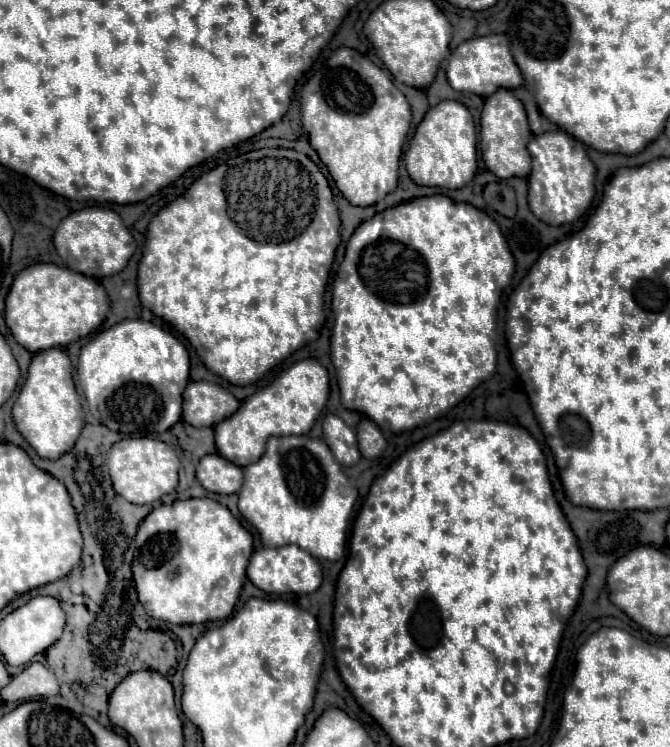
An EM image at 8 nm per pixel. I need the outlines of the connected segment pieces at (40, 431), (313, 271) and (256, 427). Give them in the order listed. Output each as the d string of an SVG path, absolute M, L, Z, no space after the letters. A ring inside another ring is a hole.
M49 348L33 356L25 384L13 404L13 420L31 448L43 458L55 460L73 448L81 428L85 426L85 416L73 384L71 360L61 348Z
M275 148L275 150L261 150L263 154L255 160L247 160L245 164L239 162L225 162L213 168L211 172L203 174L197 178L187 192L183 192L179 198L175 198L171 204L167 204L163 210L159 210L153 220L149 222L147 228L147 242L145 242L145 252L139 262L139 278L137 278L137 288L141 296L141 304L149 308L155 316L163 318L169 322L177 332L187 336L189 344L197 350L197 356L203 360L203 364L219 374L223 380L237 384L237 386L247 386L257 382L263 374L267 374L275 364L279 364L283 358L305 346L307 342L315 340L319 336L319 328L323 324L323 294L329 278L329 270L333 264L335 248L341 242L339 228L339 212L333 200L331 186L325 178L325 174L319 170L319 166L305 154L299 154L295 150L285 150L285 148ZM237 228L247 228L245 236L237 232Z
M313 358L301 360L287 368L275 382L267 388L261 388L247 400L241 408L215 426L215 444L221 456L233 460L237 466L253 464L265 452L265 442L269 436L289 436L289 434L307 434L321 414L329 398L329 374Z

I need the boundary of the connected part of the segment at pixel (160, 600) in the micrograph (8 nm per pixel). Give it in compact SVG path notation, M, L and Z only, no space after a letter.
M189 498L157 506L141 522L133 548L133 580L145 612L169 624L201 624L231 616L247 578L245 568L253 552L253 536L221 502L211 498Z

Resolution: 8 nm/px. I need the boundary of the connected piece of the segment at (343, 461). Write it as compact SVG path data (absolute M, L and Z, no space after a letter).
M335 414L325 416L323 420L323 438L329 444L341 466L353 466L359 462L359 448L355 432Z

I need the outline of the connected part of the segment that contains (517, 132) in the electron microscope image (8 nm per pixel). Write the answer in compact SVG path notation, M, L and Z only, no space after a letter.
M503 88L485 99L485 106L481 112L481 154L487 168L497 178L529 176L531 172L531 156L527 152L529 138L531 130L527 126L527 114L521 100L517 100L509 90Z

